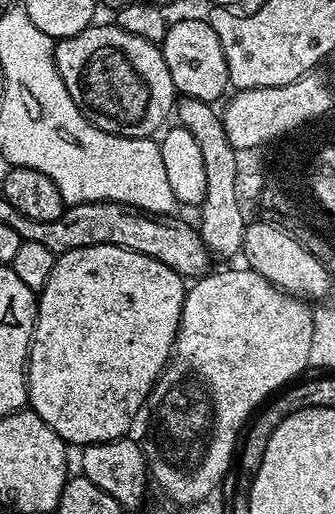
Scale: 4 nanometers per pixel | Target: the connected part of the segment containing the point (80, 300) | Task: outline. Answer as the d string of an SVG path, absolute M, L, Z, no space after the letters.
M100 244L60 253L54 259L51 278L47 278L47 282L37 296L37 321L33 324L33 341L29 343L27 361L27 383L29 386L27 404L31 411L39 414L39 418L43 418L43 422L47 422L47 426L51 426L51 430L55 430L55 434L59 434L59 438L69 446L98 444L128 437L130 435L129 427L135 422L138 423L141 410L145 407L145 400L149 397L154 382L161 375L161 371L165 369L165 364L173 352L173 343L177 340L186 291L186 281L178 272L142 252L132 252L119 246Z

